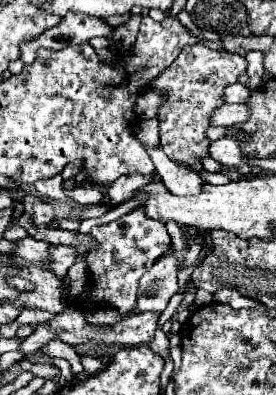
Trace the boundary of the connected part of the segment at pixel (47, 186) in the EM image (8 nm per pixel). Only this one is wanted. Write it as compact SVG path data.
M61 174L49 178L49 180L39 180L35 182L35 188L39 192L39 196L43 198L49 198L49 200L61 200L65 204L71 204L73 200L65 194L65 186L63 186L63 178Z

